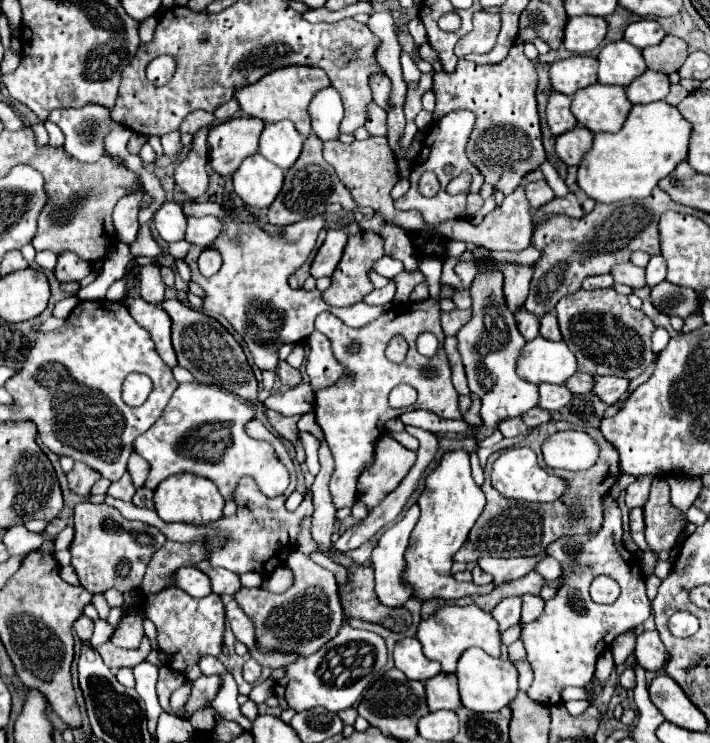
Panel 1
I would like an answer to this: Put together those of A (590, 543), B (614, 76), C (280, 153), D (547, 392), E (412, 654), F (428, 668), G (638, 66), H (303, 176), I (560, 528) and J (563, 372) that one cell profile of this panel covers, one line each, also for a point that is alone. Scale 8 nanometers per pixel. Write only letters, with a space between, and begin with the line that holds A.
A
B G
C
D
E F
H
I
J

